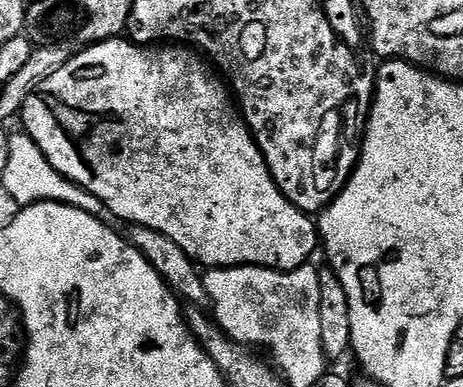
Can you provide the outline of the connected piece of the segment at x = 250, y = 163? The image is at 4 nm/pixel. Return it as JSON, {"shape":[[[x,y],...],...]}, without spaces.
{"shape":[[[117,37],[107,39],[104,43],[93,43],[77,50],[68,58],[66,65],[62,65],[62,69],[50,73],[50,77],[46,77],[46,81],[42,81],[38,85],[38,89],[34,93],[30,93],[30,97],[26,97],[22,112],[23,119],[23,130],[37,143],[38,149],[45,155],[46,161],[61,177],[100,199],[103,210],[107,214],[110,213],[117,215],[120,219],[125,219],[128,225],[145,226],[146,229],[157,230],[158,233],[165,234],[201,268],[269,267],[271,271],[296,271],[311,260],[308,258],[315,251],[317,254],[317,220],[309,212],[299,211],[280,192],[258,145],[254,141],[252,130],[248,128],[243,115],[234,114],[234,103],[230,98],[230,91],[225,80],[195,50],[189,49],[187,46],[141,45],[129,41],[127,38]]]}

